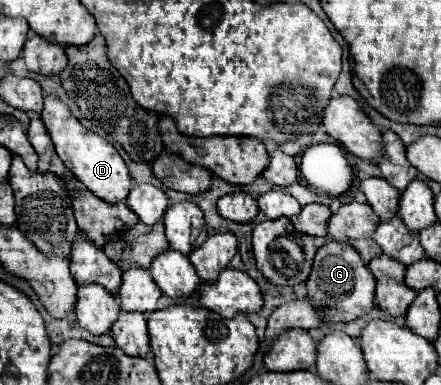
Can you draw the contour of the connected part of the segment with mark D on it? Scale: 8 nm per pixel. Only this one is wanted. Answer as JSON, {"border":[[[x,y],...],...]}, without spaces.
{"border":[[[57,96],[45,98],[41,122],[45,124],[47,134],[53,140],[57,156],[73,172],[73,176],[89,188],[89,192],[93,192],[97,198],[105,200],[107,204],[119,204],[127,198],[127,192],[131,192],[133,188],[133,180],[119,152],[103,136],[89,132],[77,118],[69,114],[67,106]]]}

